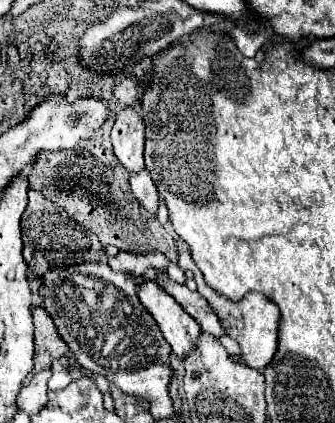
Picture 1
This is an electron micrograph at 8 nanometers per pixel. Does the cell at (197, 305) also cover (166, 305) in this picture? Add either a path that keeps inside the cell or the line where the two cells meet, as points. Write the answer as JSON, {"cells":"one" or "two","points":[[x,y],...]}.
{"cells":"two","points":[[152,276],[159,283],[160,287],[168,295],[171,295],[183,307],[184,311],[197,321],[202,330]]}

